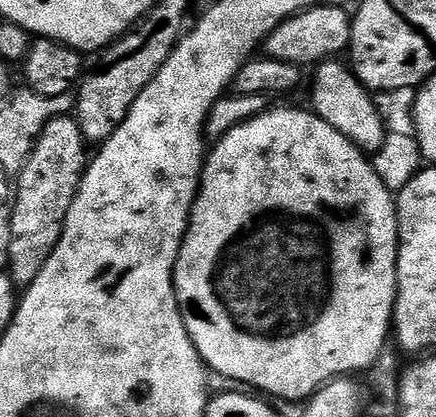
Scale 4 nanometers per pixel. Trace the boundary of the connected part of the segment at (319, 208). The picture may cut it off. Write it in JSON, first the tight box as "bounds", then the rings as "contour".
{"bounds":[174,108,398,401],"contour":[[[267,108],[266,112],[258,117],[251,117],[242,125],[237,125],[228,135],[224,135],[209,150],[205,165],[202,166],[202,180],[198,187],[198,198],[194,201],[194,206],[190,212],[190,225],[186,228],[186,234],[182,240],[182,246],[178,252],[178,261],[174,264],[174,290],[178,300],[178,310],[184,319],[184,327],[196,347],[196,351],[201,355],[203,362],[211,370],[219,372],[220,375],[231,376],[232,379],[242,380],[250,384],[254,391],[262,395],[269,395],[271,398],[279,397],[290,401],[303,401],[314,396],[317,389],[334,381],[338,377],[348,377],[351,375],[365,374],[377,361],[383,348],[388,345],[388,339],[392,333],[392,322],[394,319],[394,304],[398,298],[398,210],[396,208],[396,197],[388,187],[381,181],[379,175],[374,170],[373,164],[368,160],[367,154],[357,149],[336,127],[324,123],[317,113],[306,109],[274,109]]]}

